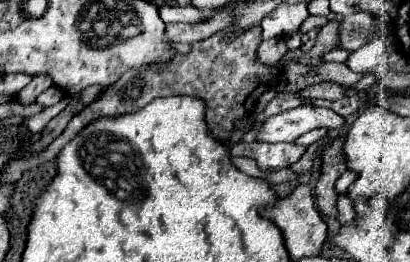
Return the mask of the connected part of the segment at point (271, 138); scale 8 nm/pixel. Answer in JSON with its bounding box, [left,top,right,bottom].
[256,105,344,143]

